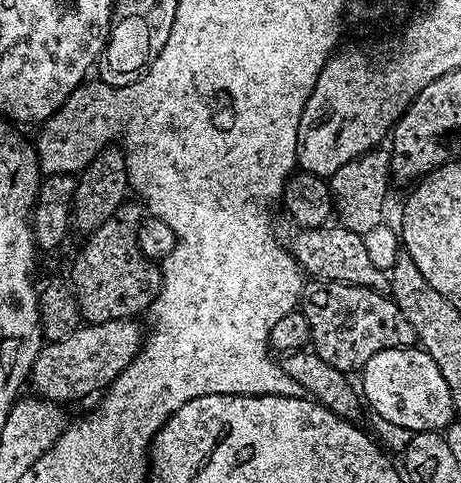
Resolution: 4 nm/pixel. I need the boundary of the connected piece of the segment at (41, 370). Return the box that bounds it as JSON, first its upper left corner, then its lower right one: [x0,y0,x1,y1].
[30,319,142,405]

